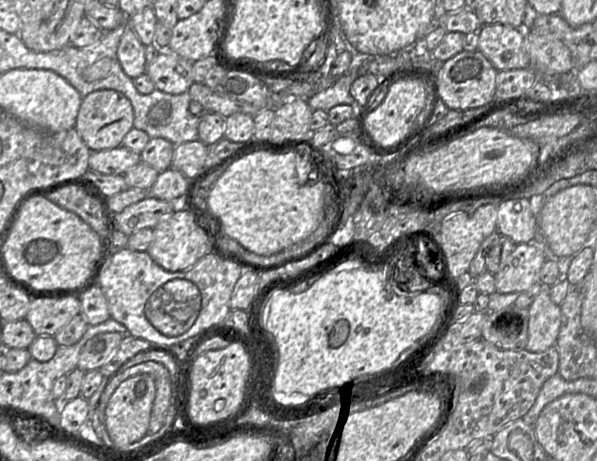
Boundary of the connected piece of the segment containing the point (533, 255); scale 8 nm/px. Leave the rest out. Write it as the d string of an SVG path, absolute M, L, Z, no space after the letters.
M533 243L518 244L494 274L496 292L521 293L538 283L538 275L546 261L543 251Z

